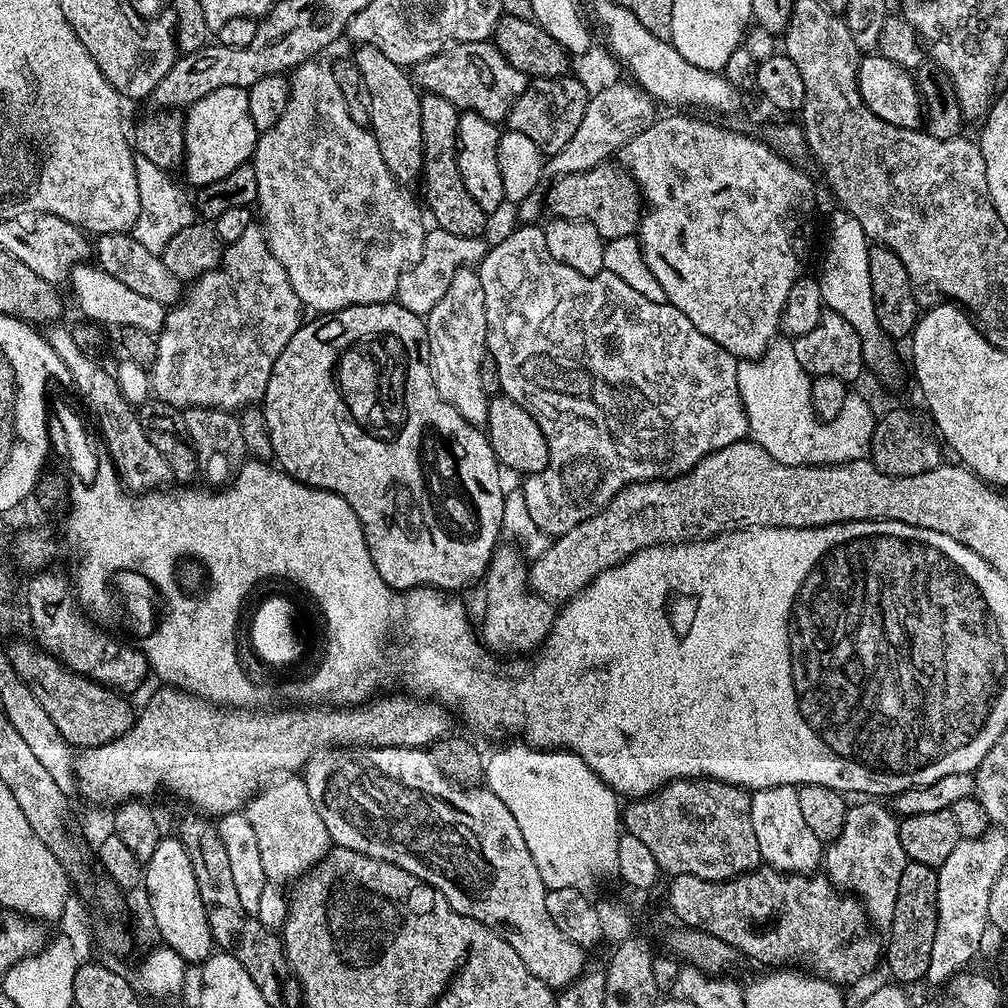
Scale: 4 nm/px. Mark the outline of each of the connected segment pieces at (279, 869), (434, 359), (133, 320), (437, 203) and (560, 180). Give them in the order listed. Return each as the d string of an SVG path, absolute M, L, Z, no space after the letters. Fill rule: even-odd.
M280 774L269 779L248 801L246 815L250 826L254 826L254 838L258 838L265 877L278 885L287 885L287 880L299 881L330 851L326 822L314 810L314 802L310 802L310 794L299 775Z
M469 266L460 268L458 274L454 276L454 282L450 282L446 294L442 294L442 299L434 310L430 310L426 317L428 325L428 359L432 365L432 381L438 390L441 398L466 422L477 426L484 426L488 423L488 402L489 394L482 390L482 383L479 377L482 358L488 350L488 339L486 338L486 294L482 294L482 282L480 273L475 267Z
M81 262L70 273L70 285L72 284L72 296L80 307L79 314L89 321L96 321L101 326L116 324L117 329L126 326L138 326L138 330L156 334L164 327L166 308L145 295L139 295L137 291L130 290L117 278L110 278L99 266L90 262Z
M424 94L421 95L420 105L422 106L422 146L424 147L424 171L422 173L422 185L424 184L424 200L423 203L426 205L428 203L427 211L430 213L432 211L432 216L436 221L434 221L435 227L446 230L450 234L458 234L462 238L474 238L475 236L483 237L485 235L484 231L488 228L488 220L490 220L489 213L482 210L482 206L478 206L478 202L474 202L474 198L470 198L470 194L466 190L466 186L462 186L462 178L458 174L458 162L456 161L456 131L458 130L458 122L460 121L460 112L455 108L450 102L446 102L446 98L438 98L438 94Z
M612 162L597 165L588 172L576 172L555 177L546 191L546 208L553 217L585 220L598 230L605 242L631 236L640 227L642 197L636 181L623 167ZM616 167L616 168L615 168Z

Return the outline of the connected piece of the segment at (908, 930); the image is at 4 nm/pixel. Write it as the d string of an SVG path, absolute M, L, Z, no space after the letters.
M909 863L902 870L902 878L898 881L898 902L894 902L894 922L891 928L887 929L886 932L886 968L892 971L891 979L899 982L901 985L909 986L915 980L923 981L928 974L928 967L930 966L930 954L934 951L934 930L938 930L938 878L936 877L937 869L926 866L925 864L913 864Z

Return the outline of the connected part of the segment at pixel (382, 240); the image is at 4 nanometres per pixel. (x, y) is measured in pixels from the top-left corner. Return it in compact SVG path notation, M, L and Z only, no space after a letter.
M320 62L299 64L291 73L286 110L270 130L259 133L250 163L258 178L255 207L270 254L286 270L286 278L305 309L331 314L356 304L389 303L398 290L398 278L422 258L426 225L421 205L418 200L416 205L404 189L407 187L390 174L371 131L350 118L346 98L342 98L331 69L316 63Z

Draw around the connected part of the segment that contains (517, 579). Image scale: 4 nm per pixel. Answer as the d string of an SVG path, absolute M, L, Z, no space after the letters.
M497 550L492 553L492 561L488 564L488 571L486 575L483 577L482 585L484 584L484 596L488 601L484 604L484 636L482 632L482 640L485 645L493 646L500 646L505 648L508 652L528 652L527 654L532 654L537 651L547 641L548 639L548 632L552 629L552 623L556 620L556 613L557 609L553 607L549 601L533 594L530 591L530 585L528 582L528 572L529 572L529 565L527 563L523 564L522 561L519 560L516 556L511 556L508 552L503 552L503 550Z

